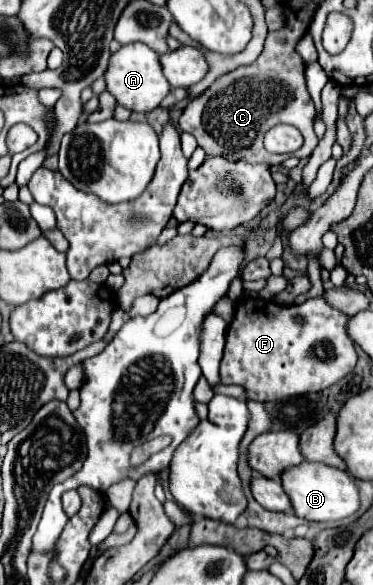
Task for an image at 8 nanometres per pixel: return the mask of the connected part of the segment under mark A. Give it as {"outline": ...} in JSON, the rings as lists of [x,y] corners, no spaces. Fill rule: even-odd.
{"outline":[[[141,42],[125,44],[119,48],[119,52],[111,54],[105,80],[107,80],[107,90],[115,96],[115,100],[125,108],[137,110],[137,112],[155,110],[161,104],[161,100],[171,92],[169,80],[161,70],[159,54]]]}

